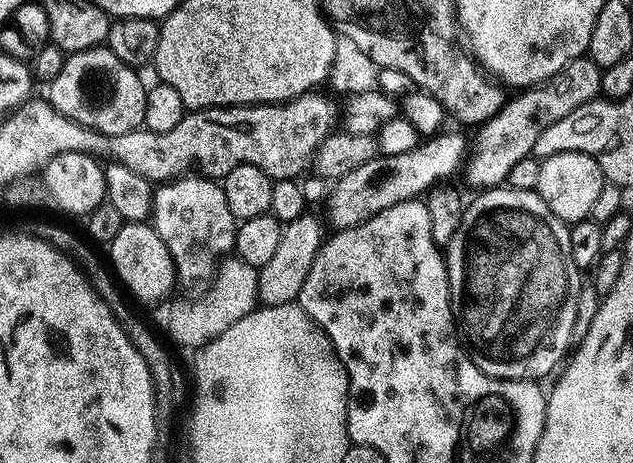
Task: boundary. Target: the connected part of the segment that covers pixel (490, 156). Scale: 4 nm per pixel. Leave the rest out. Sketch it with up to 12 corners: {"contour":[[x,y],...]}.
{"contour":[[577,58],[510,98],[474,132],[463,163],[475,191],[498,188],[541,130],[600,94]]}

